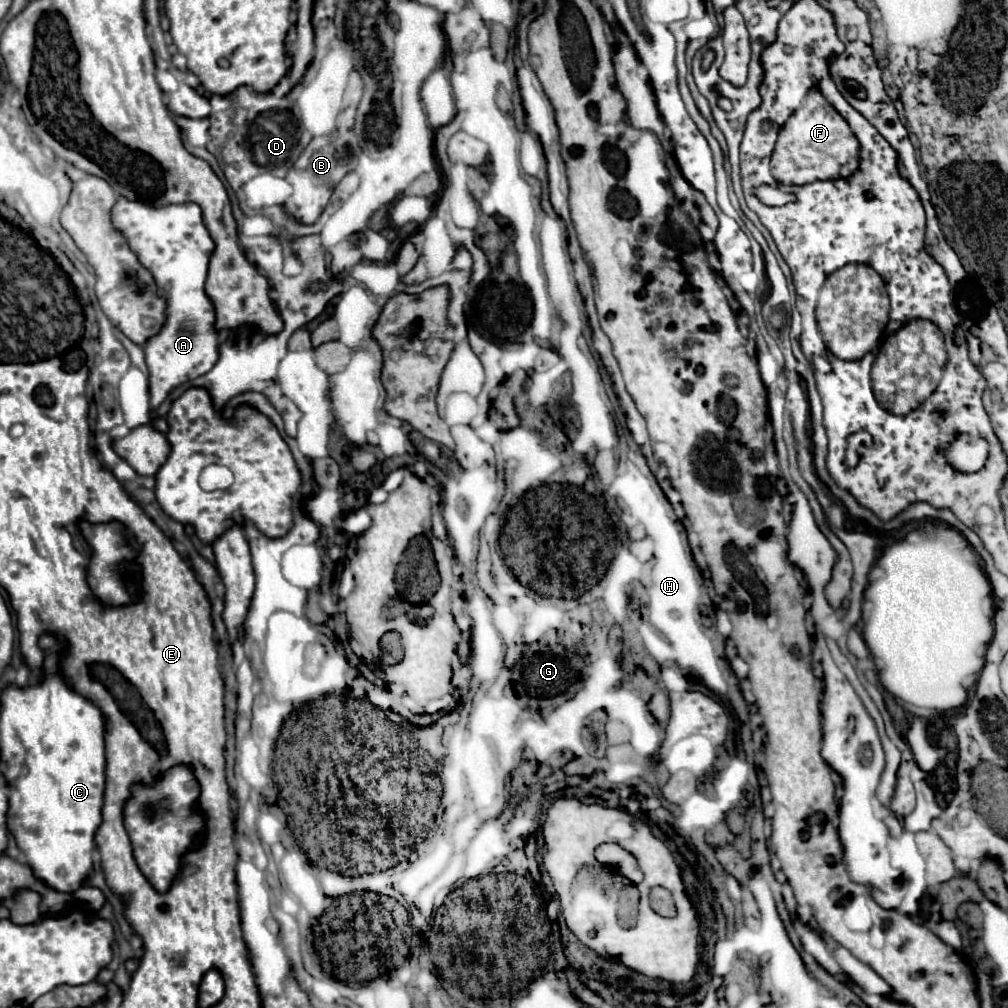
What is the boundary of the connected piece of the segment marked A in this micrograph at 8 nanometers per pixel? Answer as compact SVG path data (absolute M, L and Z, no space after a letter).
M121 198L113 208L113 222L115 222L115 228L119 228L125 234L125 238L129 240L129 246L139 254L139 262L143 262L143 266L153 270L157 286L159 286L159 294L163 294L167 298L167 324L145 346L145 360L147 360L147 368L149 368L149 392L151 392L151 404L153 404L153 412L155 412L173 388L205 374L215 364L215 358L217 358L215 310L203 290L205 278L207 278L209 256L211 256L215 244L213 244L207 228L203 226L201 208L195 204L155 208L155 206L149 206L143 202L127 202L125 198Z

